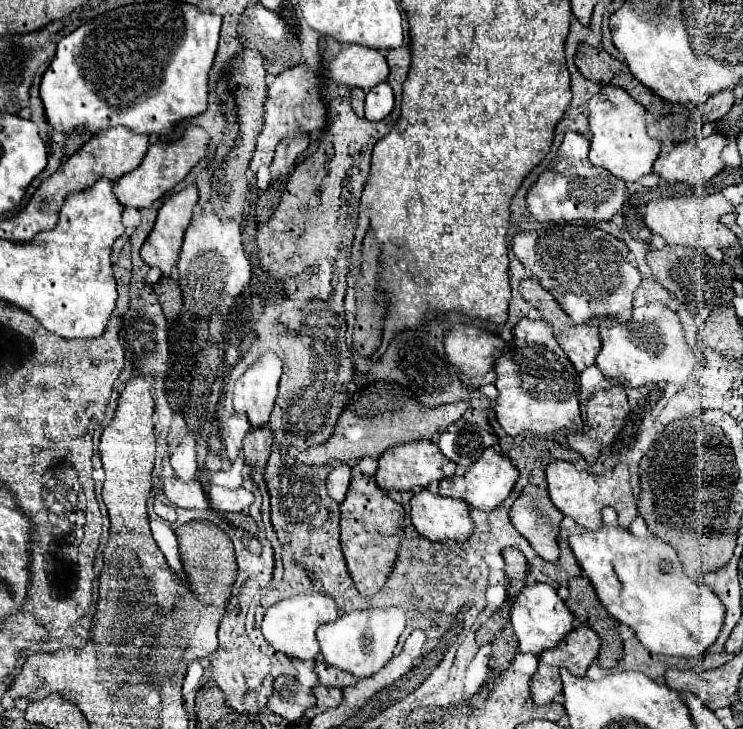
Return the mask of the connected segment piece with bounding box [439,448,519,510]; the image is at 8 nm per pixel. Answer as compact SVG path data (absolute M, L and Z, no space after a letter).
M487 448L483 452L483 456L475 464L471 464L463 474L455 474L451 478L441 480L439 494L465 500L467 504L471 504L473 508L479 508L479 510L493 510L509 496L517 478L519 478L519 470L509 462L509 458L499 454L495 448Z

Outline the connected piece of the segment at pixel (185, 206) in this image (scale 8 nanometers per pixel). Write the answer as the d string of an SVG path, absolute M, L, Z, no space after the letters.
M191 184L191 186L187 186L185 190L181 190L181 192L173 194L173 196L169 196L169 198L163 202L163 206L159 208L155 226L153 226L149 238L145 240L143 248L141 248L141 258L143 258L149 266L161 268L163 276L169 276L171 268L177 264L179 250L181 250L181 242L183 242L183 232L185 232L185 228L187 228L189 222L191 222L191 216L193 216L193 208L195 208L195 204L197 204L197 198L199 198L199 194L197 194L197 186L195 186L195 184Z

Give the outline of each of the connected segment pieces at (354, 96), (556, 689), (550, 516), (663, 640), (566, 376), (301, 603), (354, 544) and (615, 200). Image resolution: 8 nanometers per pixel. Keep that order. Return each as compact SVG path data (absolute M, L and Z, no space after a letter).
M355 88L351 90L351 106L353 106L353 112L361 118L363 116L363 104L365 104L365 92Z
M577 626L575 630L571 630L563 642L557 646L557 648L551 648L551 650L545 650L539 654L539 670L537 674L531 678L531 696L533 696L533 702L537 706L545 706L545 704L551 704L555 700L555 696L561 694L561 676L559 676L559 668L569 668L569 672L573 676L585 676L587 668L591 666L591 662L599 656L599 638L597 634L591 630L591 628L585 628L585 626Z
M527 484L523 492L517 496L509 510L509 520L515 526L515 530L531 544L531 548L547 562L555 562L559 558L559 546L557 546L557 534L559 534L559 522L563 514L555 504L551 502L545 488L539 488L535 484Z
M605 506L601 510L601 518L603 518L603 524L599 530L569 536L569 546L579 566L585 570L587 578L591 580L599 596L599 602L621 624L627 624L629 628L633 628L639 642L653 654L683 656L683 658L705 654L709 646L717 640L725 618L725 606L721 604L721 600L717 600L717 594L711 592L711 588L707 588L705 584L689 580L689 576L685 576L685 570L681 568L677 550L665 544L661 538L653 534L647 534L645 538L637 538L635 534L631 534L631 530L621 528L617 524L617 514L611 506Z
M521 318L517 322L517 326L513 328L513 338L507 344L509 350L503 350L501 358L495 362L495 372L497 372L497 380L495 386L499 390L499 396L495 400L495 416L501 424L501 428L509 434L509 436L517 436L525 430L531 430L533 434L547 434L547 432L555 432L561 428L569 428L569 430L581 430L583 428L583 420L581 420L581 412L579 412L579 374L573 368L573 364L567 360L565 352L559 348L555 336L553 336L553 328L549 328L549 324L545 324L545 320L529 320L529 318Z
M297 594L291 598L285 598L271 608L267 608L261 632L265 640L279 652L299 658L299 660L313 660L319 654L319 642L315 638L315 630L321 624L333 622L339 616L339 610L335 606L335 600L325 594Z
M353 476L349 492L341 502L341 548L347 560L349 574L363 596L379 592L391 574L399 538L403 534L405 510L383 492L373 476Z
M567 132L563 138L563 144L559 146L557 156L549 164L549 172L543 172L537 182L531 186L527 194L527 208L539 222L571 222L571 220L611 220L621 206L623 206L623 196L627 192L627 186L623 180L617 180L611 176L607 170L597 168L589 162L589 142L585 136L577 132Z

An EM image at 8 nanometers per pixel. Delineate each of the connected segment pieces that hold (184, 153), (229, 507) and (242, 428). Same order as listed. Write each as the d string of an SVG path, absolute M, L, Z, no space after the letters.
M191 124L185 128L185 132L179 140L151 144L143 162L135 170L127 172L121 180L113 182L113 192L115 192L117 200L123 206L135 206L135 208L151 206L157 198L167 194L177 182L181 182L187 176L187 172L205 156L207 142L209 142L207 132L203 128Z
M211 484L209 488L209 504L217 512L247 512L253 502L253 494L245 488L221 488Z
M237 412L231 414L231 420L227 418L223 422L221 438L223 438L229 460L235 460L237 454L241 452L241 442L243 442L243 436L249 432L249 428L251 428L249 420L245 420L245 416L237 416Z

